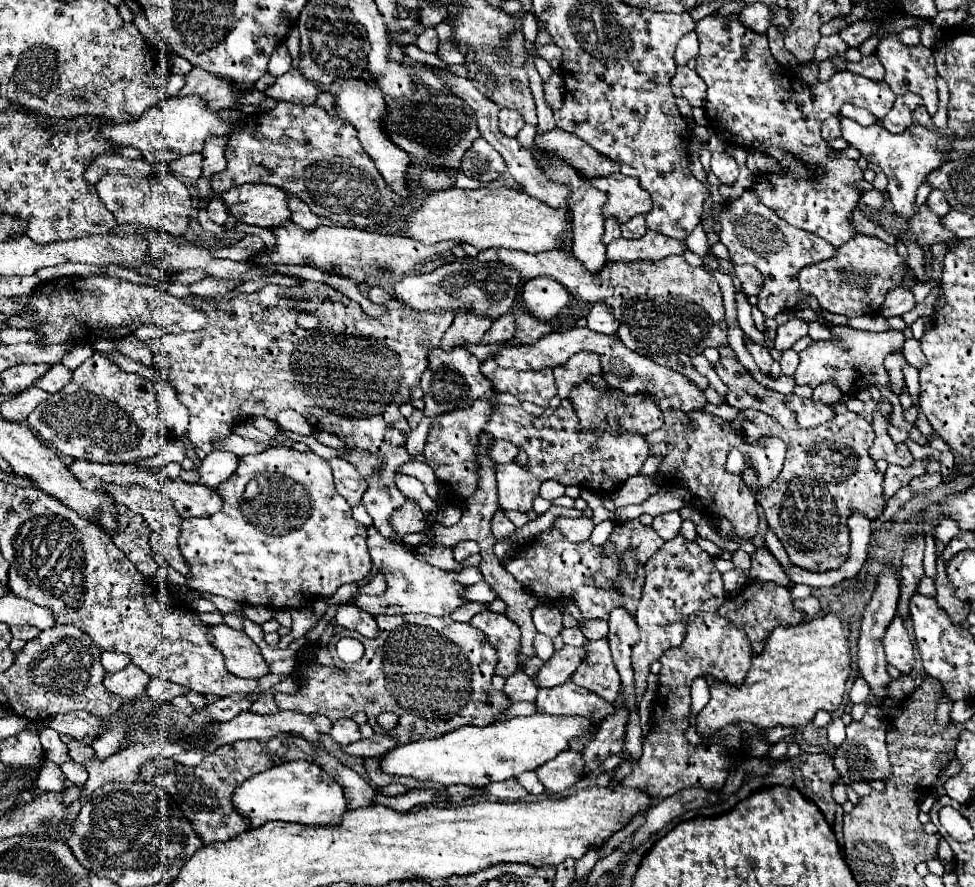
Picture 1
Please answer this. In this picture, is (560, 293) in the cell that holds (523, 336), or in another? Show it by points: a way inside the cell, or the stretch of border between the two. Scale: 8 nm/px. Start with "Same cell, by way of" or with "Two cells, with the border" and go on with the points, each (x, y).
Two cells, with the border (517, 299), (519, 303), (522, 306), (524, 306), (524, 308), (526, 308), (526, 310), (534, 318), (542, 320), (542, 322), (555, 324)

